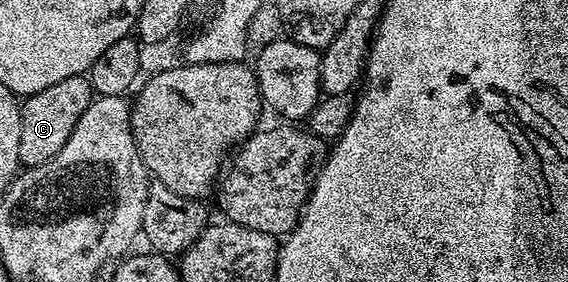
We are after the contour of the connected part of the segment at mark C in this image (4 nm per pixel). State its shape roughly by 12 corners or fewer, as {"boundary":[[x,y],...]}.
{"boundary":[[89,76],[21,102],[19,166],[48,163],[95,96]]}

